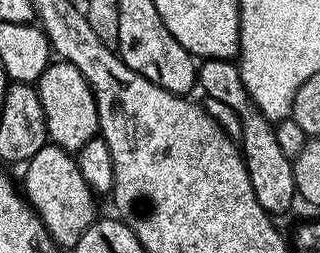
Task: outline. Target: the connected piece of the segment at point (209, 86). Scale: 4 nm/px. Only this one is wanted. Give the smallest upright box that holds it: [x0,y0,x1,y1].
[197,57,297,215]

